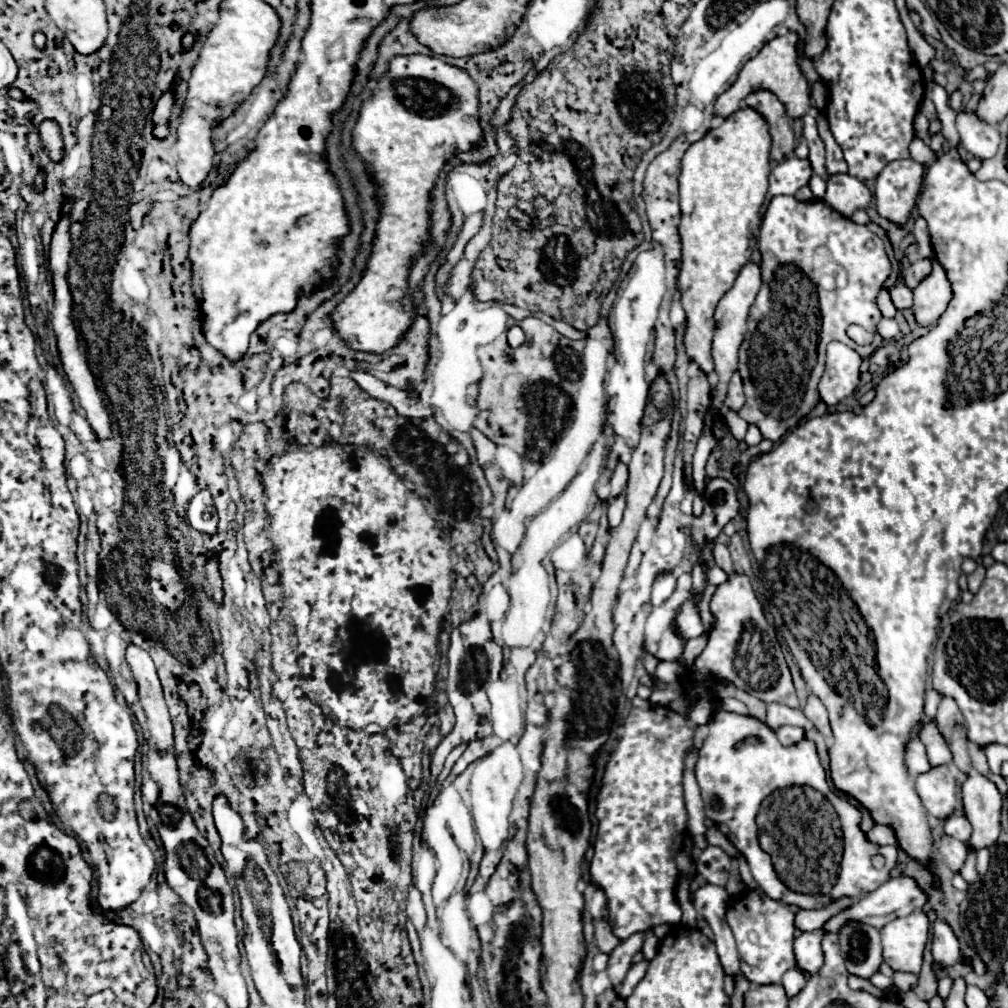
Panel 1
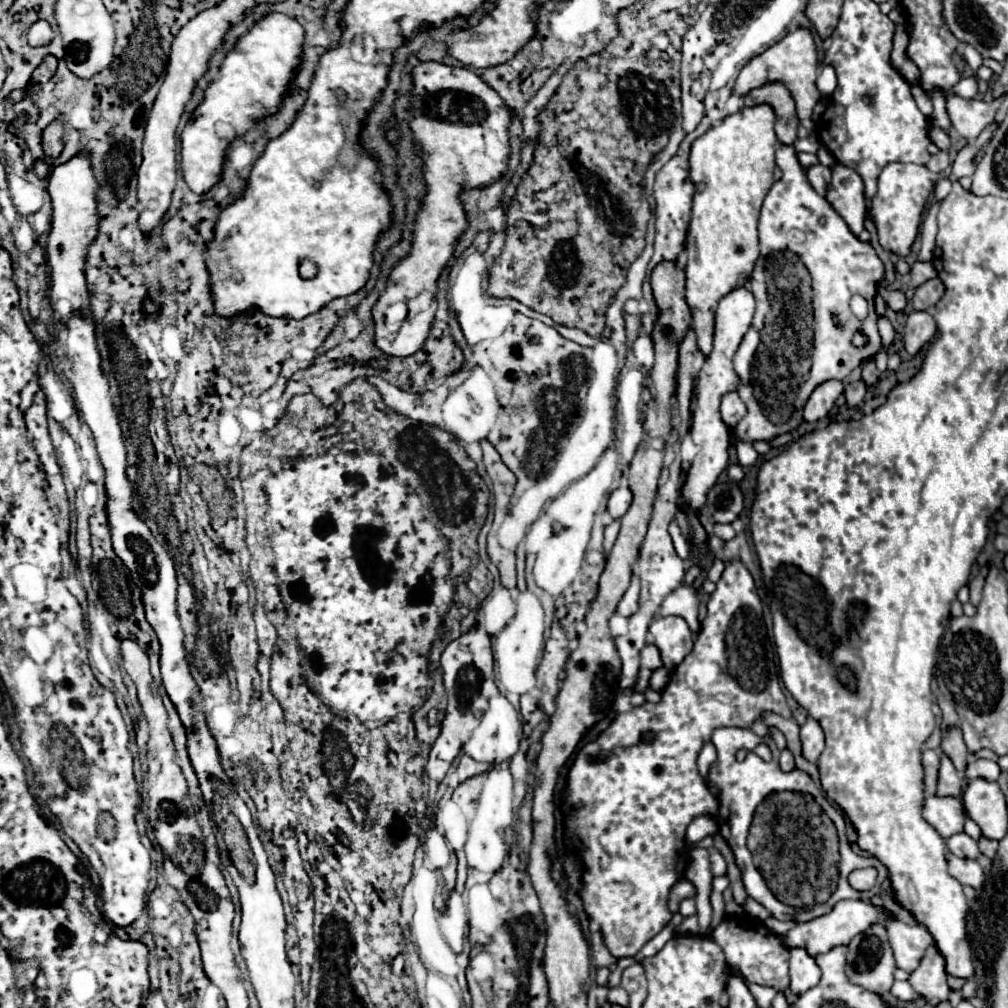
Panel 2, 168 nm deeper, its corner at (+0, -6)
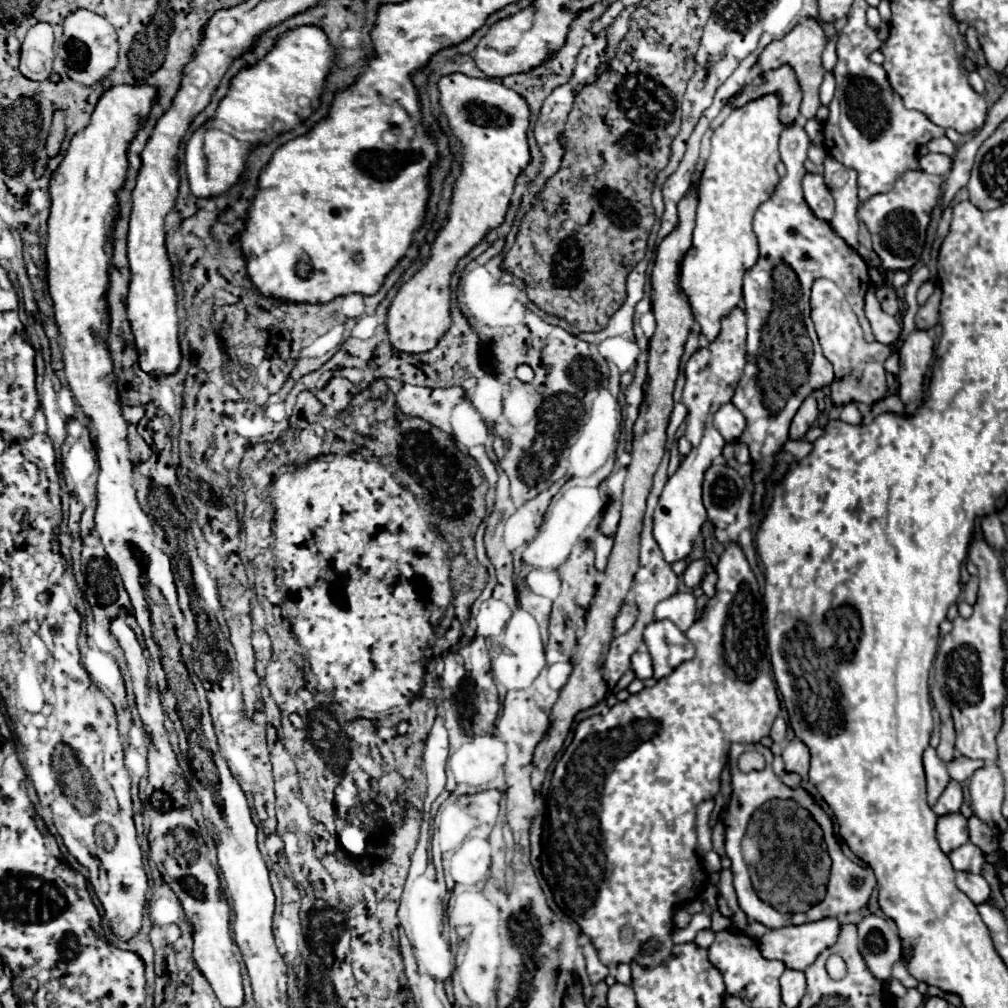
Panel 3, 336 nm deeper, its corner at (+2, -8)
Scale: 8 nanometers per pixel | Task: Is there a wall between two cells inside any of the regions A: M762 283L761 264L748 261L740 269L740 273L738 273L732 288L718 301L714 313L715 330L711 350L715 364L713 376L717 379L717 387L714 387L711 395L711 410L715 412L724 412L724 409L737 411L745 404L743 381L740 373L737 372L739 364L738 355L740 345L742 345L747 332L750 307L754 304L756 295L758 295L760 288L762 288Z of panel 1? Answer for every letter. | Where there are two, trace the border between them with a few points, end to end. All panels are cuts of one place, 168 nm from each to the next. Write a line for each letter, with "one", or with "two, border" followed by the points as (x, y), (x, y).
A: two, border (736, 371), (727, 381), (726, 391), (722, 397), (722, 406), (724, 408)

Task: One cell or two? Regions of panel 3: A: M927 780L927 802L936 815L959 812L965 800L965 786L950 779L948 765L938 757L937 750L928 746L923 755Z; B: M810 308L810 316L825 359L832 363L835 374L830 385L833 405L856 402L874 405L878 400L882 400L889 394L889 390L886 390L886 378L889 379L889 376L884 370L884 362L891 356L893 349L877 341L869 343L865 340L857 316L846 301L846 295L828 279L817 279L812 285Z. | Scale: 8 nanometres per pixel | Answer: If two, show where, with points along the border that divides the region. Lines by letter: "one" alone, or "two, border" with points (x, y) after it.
A: two, border (951, 779), (937, 797), (933, 807)
B: one

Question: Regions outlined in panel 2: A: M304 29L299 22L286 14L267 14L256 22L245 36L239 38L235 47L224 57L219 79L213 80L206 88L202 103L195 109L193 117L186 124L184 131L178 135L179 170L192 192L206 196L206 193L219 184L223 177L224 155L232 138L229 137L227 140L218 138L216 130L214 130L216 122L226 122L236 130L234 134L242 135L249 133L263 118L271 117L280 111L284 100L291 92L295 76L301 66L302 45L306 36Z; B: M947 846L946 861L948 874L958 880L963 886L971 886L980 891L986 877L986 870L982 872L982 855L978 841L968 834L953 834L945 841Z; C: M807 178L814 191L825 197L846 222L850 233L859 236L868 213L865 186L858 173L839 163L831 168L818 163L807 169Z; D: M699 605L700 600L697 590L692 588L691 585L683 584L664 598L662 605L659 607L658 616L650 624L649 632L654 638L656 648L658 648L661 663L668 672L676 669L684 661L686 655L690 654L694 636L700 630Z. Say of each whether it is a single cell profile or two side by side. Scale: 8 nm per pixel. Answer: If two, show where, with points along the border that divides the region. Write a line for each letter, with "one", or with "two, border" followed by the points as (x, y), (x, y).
A: one
B: two, border (947, 851), (949, 850), (955, 856), (968, 857), (979, 861)
C: two, border (831, 168), (830, 181), (825, 197)
D: two, border (658, 616), (680, 616), (694, 635)

